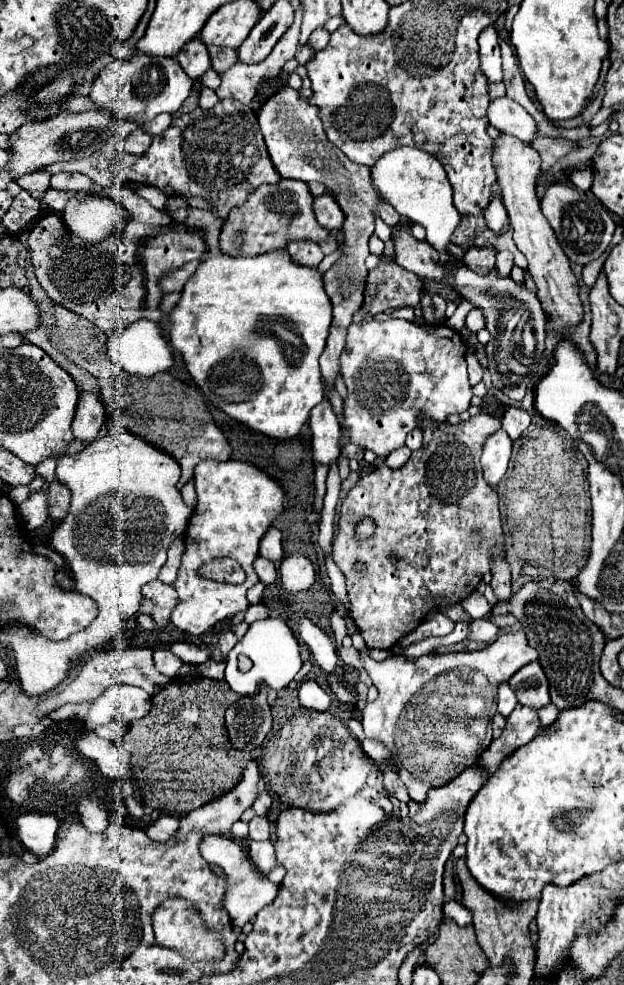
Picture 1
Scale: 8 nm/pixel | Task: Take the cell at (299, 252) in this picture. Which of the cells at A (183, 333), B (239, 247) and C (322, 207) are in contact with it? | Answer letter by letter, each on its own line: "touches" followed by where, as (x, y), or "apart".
A: touches (296, 263)
B: touches (301, 239)
C: apart

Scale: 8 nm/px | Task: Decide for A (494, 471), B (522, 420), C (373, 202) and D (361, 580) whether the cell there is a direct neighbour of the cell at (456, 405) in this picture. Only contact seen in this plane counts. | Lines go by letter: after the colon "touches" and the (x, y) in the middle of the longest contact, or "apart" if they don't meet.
A: apart
B: apart
C: touches (343, 349)
D: touches (431, 422)

